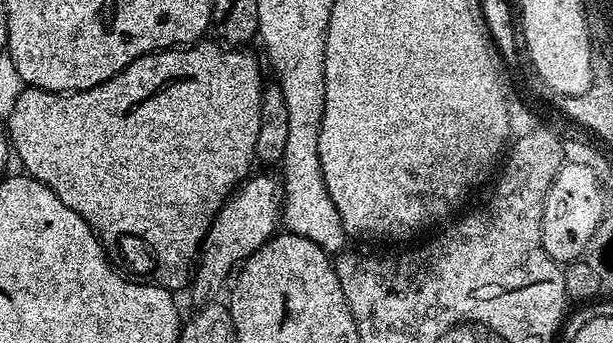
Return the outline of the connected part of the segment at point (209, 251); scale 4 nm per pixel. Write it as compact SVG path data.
M255 176L243 181L231 197L224 204L223 208L215 216L211 228L207 231L207 236L203 239L203 247L197 257L197 267L193 272L193 288L195 284L195 296L199 302L207 302L212 299L211 292L215 292L223 283L228 283L229 277L242 265L244 260L248 260L259 247L276 235L277 227L281 220L281 184L278 179L271 176Z

